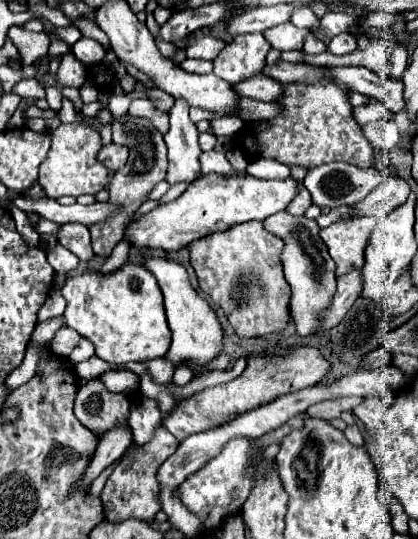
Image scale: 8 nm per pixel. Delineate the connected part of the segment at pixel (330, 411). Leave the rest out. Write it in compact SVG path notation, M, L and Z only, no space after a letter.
M338 398L338 400L326 400L326 402L320 402L320 404L314 404L312 408L308 408L306 414L312 414L312 416L320 416L320 418L326 418L326 420L334 420L334 418L340 418L340 414L344 410L352 410L354 406L358 406L362 402L362 398Z

